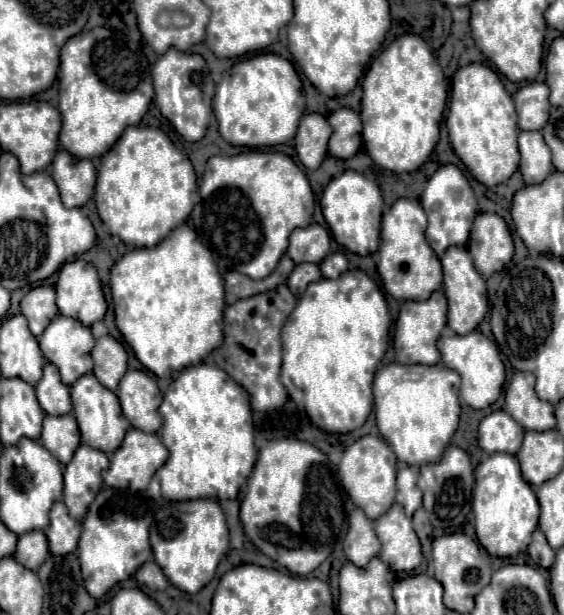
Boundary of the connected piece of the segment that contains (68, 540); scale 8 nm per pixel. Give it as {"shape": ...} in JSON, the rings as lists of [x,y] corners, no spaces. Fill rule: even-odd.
{"shape":[[[57,501],[51,509],[51,525],[45,529],[49,539],[49,551],[53,555],[67,555],[77,549],[81,525],[79,521],[71,519],[63,501]]]}

